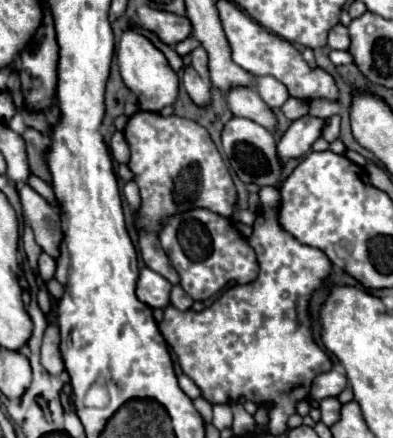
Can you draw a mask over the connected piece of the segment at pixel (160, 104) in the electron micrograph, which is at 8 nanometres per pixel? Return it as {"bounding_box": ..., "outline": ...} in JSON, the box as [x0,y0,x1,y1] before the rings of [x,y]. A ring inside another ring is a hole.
{"bounding_box":[116,30,178,112],"outline":[[[126,30],[122,34],[122,38],[120,38],[116,58],[118,58],[122,80],[132,90],[132,94],[136,96],[136,100],[138,100],[142,110],[160,112],[164,106],[170,106],[170,104],[176,102],[178,76],[168,66],[166,56],[146,36],[142,36],[138,32],[132,32],[132,30]]]}

